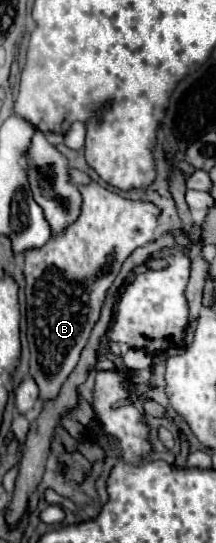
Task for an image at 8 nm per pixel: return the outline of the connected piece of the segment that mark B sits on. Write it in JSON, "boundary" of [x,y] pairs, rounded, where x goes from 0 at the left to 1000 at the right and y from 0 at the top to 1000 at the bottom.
{"boundary":[[[417,331],[417,339],[398,343],[361,343],[370,357],[380,357],[380,390],[370,398],[352,401],[352,409],[333,409],[324,416],[306,416],[306,424],[287,424],[287,431],[250,431],[213,453],[176,457],[176,460],[139,460],[120,464],[120,475],[111,475],[111,516],[120,516],[120,589],[130,589],[130,634],[139,634],[139,692],[167,700],[176,715],[185,715],[185,733],[194,737],[231,737],[231,733],[259,733],[296,700],[315,696],[315,689],[343,681],[343,674],[361,670],[361,659],[370,659],[370,648],[380,641],[398,637],[407,630],[407,619],[444,597],[444,589],[463,586],[463,567],[481,560],[481,549],[491,549],[491,538],[500,530],[519,527],[528,512],[546,508],[556,501],[556,490],[565,483],[639,457],[639,453],[667,453],[685,449],[704,438],[713,438],[713,424],[731,416],[731,398],[741,398],[741,383],[704,372],[667,372],[667,368],[593,368],[593,365],[565,365],[556,357],[537,354],[509,354],[491,350],[481,343],[463,343],[444,331]]]}

